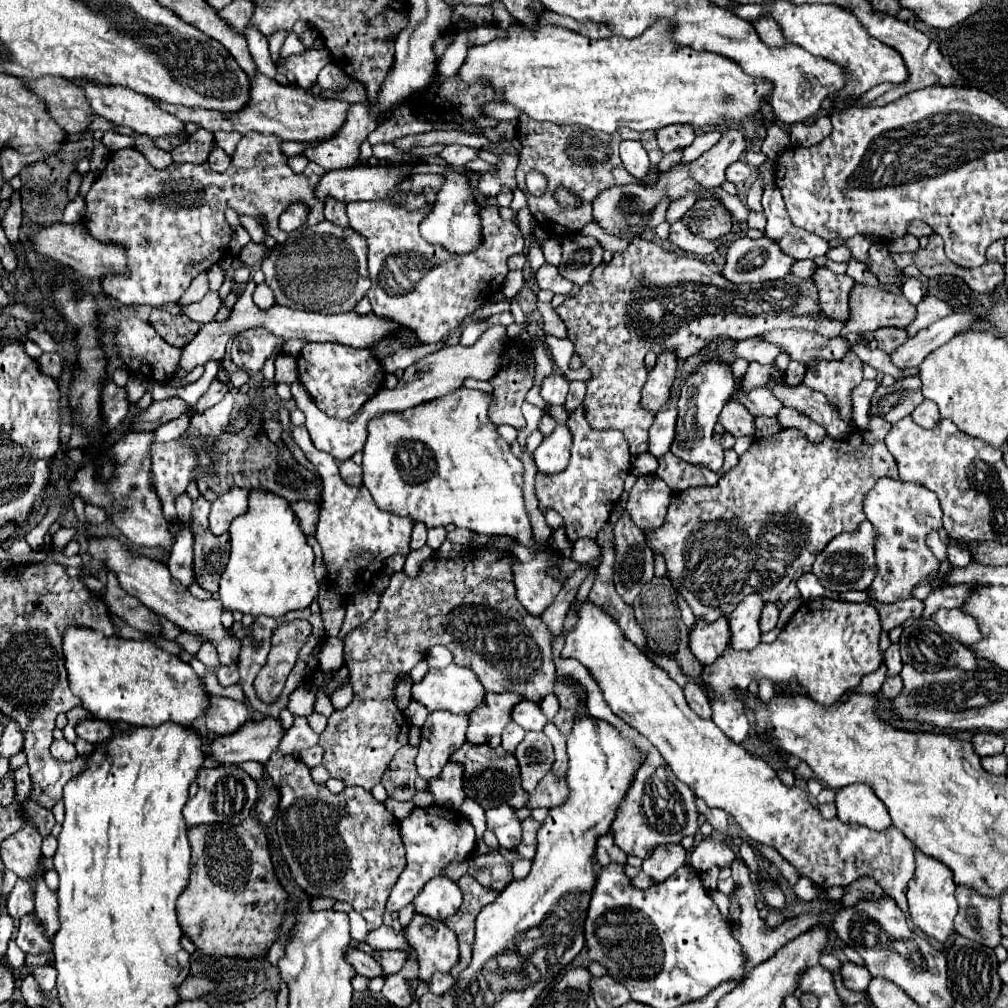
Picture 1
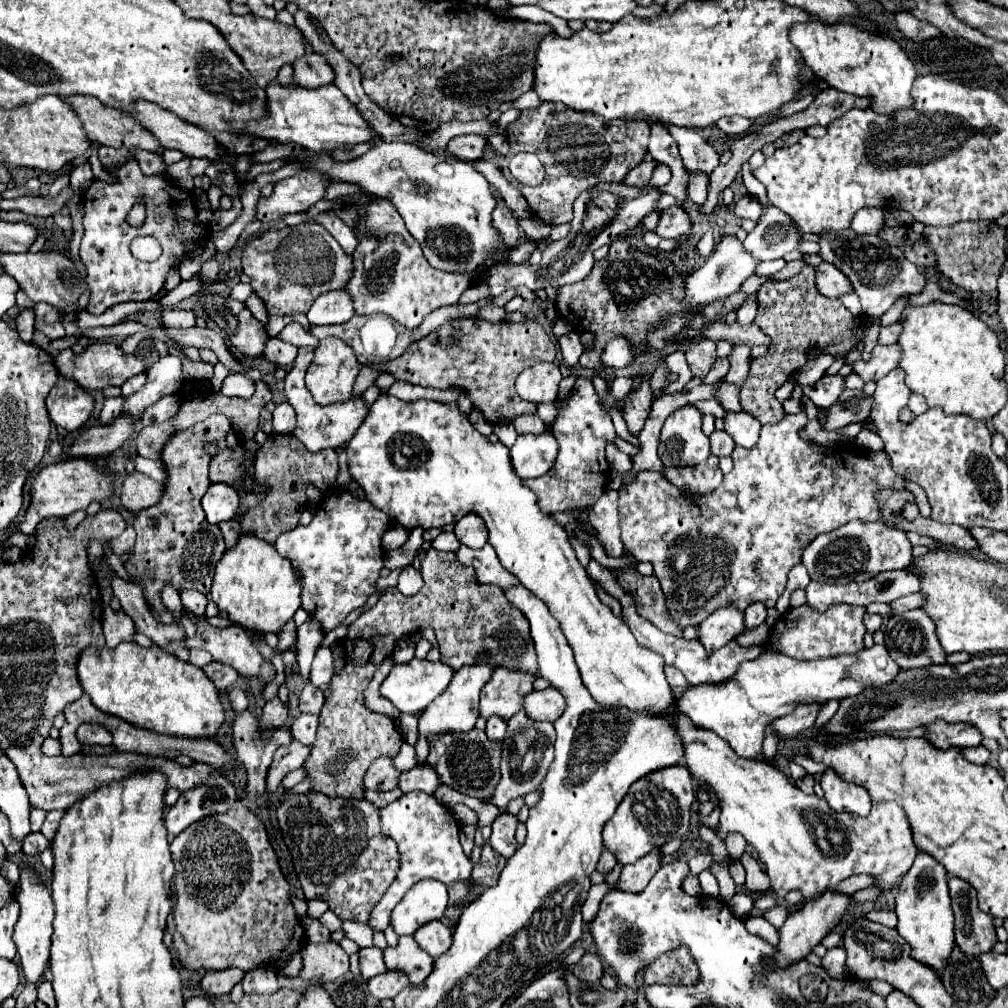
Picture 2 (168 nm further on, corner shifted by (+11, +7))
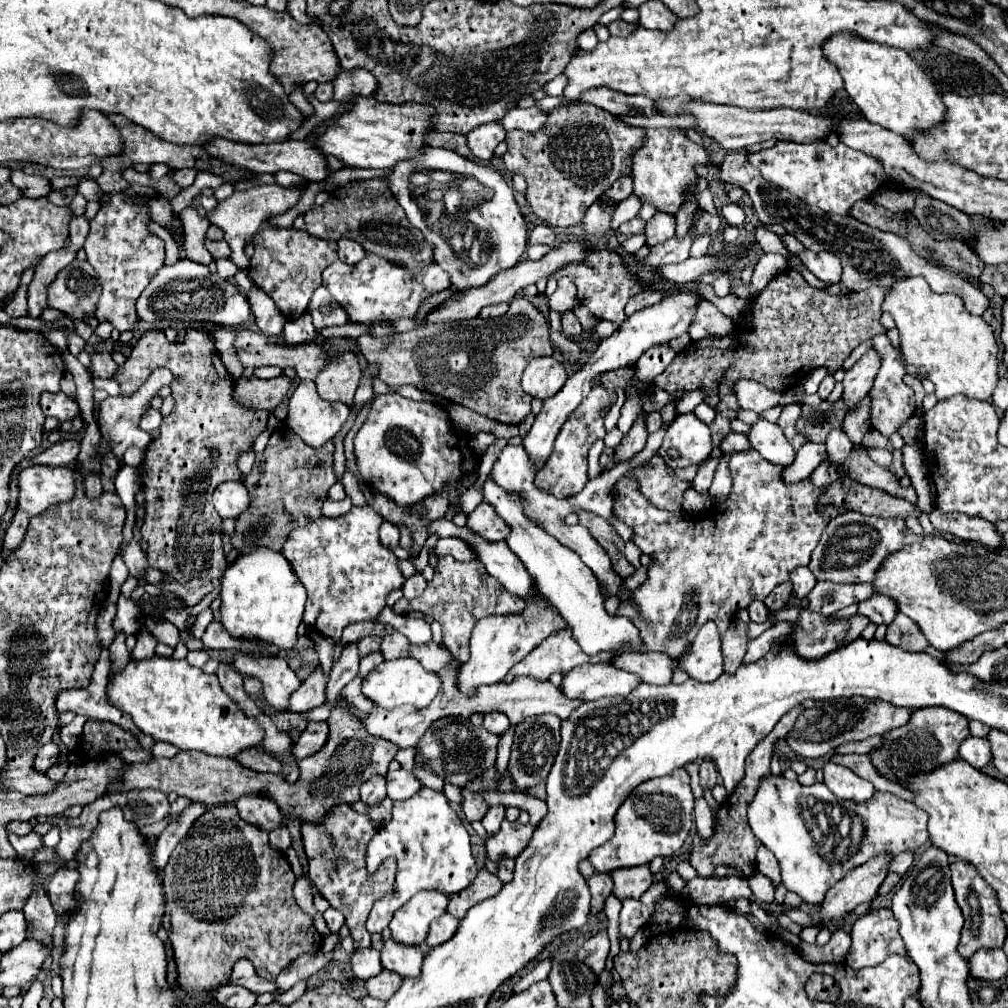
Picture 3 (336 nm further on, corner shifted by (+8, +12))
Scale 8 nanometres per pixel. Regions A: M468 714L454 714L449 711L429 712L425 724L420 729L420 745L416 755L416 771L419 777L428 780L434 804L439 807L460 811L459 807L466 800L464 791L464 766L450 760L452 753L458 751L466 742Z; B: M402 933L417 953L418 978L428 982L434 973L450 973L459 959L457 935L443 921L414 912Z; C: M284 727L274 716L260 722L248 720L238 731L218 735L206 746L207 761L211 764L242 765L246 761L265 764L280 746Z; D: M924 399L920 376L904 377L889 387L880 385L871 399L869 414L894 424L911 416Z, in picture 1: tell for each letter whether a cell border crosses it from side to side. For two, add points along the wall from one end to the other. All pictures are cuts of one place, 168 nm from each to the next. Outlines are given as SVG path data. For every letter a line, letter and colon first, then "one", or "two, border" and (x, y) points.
A: two, border (450, 760), (438, 775), (428, 780)
B: one
C: one
D: one

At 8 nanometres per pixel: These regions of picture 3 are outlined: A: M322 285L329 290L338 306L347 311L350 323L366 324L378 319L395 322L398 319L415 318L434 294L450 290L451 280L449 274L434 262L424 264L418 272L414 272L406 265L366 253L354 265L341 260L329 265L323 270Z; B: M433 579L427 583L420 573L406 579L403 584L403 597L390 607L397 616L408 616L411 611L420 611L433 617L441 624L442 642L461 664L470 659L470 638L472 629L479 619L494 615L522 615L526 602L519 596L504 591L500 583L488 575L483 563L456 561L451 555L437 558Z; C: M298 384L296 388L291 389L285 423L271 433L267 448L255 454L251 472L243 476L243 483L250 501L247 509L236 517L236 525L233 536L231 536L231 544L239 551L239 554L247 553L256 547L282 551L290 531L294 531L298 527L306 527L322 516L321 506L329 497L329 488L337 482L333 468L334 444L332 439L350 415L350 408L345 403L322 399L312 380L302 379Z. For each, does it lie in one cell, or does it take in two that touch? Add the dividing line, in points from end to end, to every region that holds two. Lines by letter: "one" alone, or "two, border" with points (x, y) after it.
A: one
B: two, border (427, 583), (422, 593), (418, 596), (409, 599), (403, 596)
C: two, border (284, 423), (313, 447), (319, 447), (328, 441), (331, 442)

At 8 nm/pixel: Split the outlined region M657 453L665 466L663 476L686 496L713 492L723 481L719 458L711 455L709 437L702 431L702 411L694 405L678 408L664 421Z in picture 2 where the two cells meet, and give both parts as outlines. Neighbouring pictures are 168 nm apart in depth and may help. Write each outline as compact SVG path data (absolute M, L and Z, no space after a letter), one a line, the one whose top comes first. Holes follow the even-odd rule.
M688 404L672 412L661 429L657 453L665 467L694 467L711 455L709 437L702 431L702 411Z
M710 455L704 463L694 467L665 467L663 476L686 496L708 494L723 481L718 460Z

